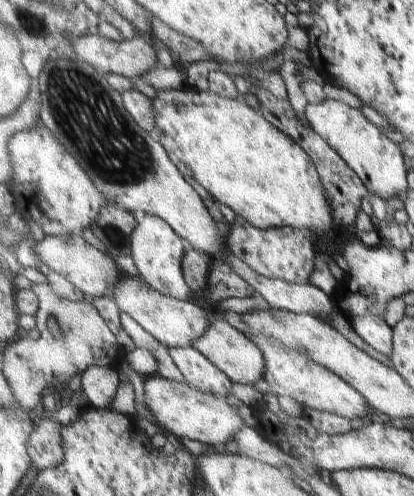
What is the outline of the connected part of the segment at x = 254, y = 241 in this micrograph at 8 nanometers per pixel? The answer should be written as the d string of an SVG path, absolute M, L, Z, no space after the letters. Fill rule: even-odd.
M236 216L230 229L228 241L231 253L253 271L271 279L281 279L297 285L309 284L318 252L311 239L305 237L299 229L293 227L261 229L239 216Z

